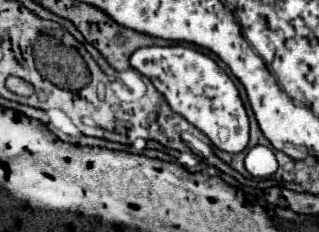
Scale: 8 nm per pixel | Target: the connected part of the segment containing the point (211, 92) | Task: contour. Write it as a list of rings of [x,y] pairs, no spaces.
[[[149,46],[135,50],[129,58],[131,68],[149,76],[153,86],[163,94],[165,102],[199,128],[219,150],[237,154],[247,148],[249,142],[249,118],[239,98],[239,92],[233,80],[211,60],[207,54],[201,54],[187,46]]]

